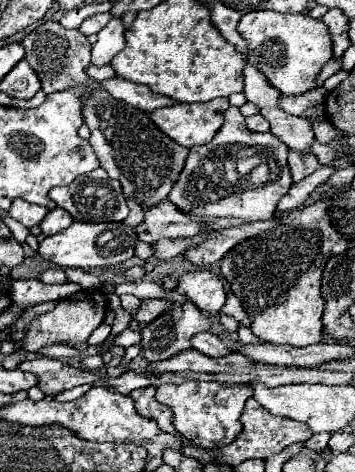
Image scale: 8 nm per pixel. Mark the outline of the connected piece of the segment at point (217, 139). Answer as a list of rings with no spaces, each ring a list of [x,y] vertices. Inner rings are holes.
[[[230,106],[226,110],[226,122],[220,128],[220,132],[216,132],[216,136],[208,144],[190,148],[184,170],[178,176],[174,188],[170,190],[168,200],[180,212],[186,212],[192,218],[192,222],[202,222],[204,218],[240,218],[246,222],[270,220],[276,212],[280,198],[292,186],[292,176],[286,162],[288,146],[284,142],[276,144],[264,144],[264,142],[276,142],[276,138],[270,132],[258,136],[250,132],[246,128],[244,116],[240,114],[240,108]],[[260,152],[266,154],[264,162],[268,162],[270,168],[268,180],[264,180],[260,186],[250,186],[248,182],[240,180],[234,156],[252,156]]]

